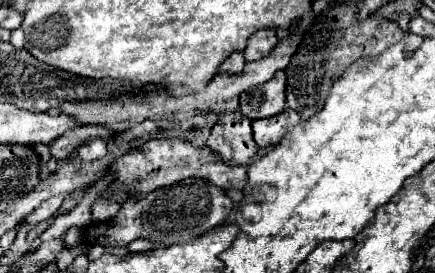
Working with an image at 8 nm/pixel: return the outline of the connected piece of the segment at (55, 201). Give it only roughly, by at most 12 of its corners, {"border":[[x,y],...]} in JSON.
{"border":[[66,194],[44,200],[24,220],[42,222],[50,218],[66,200]]}

